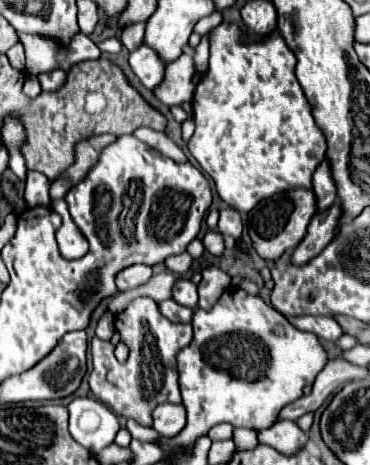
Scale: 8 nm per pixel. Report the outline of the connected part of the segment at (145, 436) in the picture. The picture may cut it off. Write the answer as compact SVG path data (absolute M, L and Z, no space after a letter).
M127 421L127 431L135 439L141 439L141 441L155 441L155 439L159 439L157 431L153 431L151 427L143 427L141 423L135 423L135 421Z

